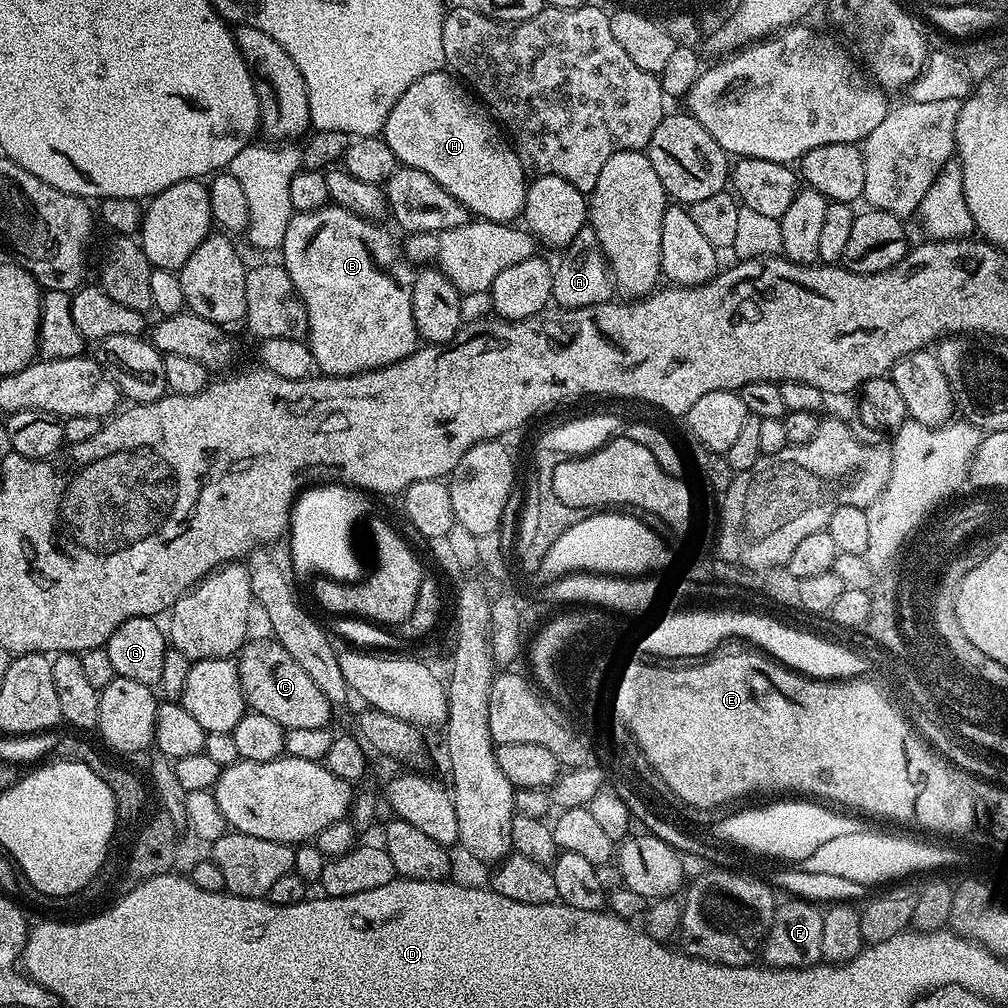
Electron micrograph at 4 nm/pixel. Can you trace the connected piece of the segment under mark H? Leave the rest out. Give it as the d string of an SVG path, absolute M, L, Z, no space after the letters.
M444 70L431 72L412 83L387 116L382 135L401 165L430 175L469 213L500 223L509 223L523 213L528 176L515 148L491 113L451 73Z

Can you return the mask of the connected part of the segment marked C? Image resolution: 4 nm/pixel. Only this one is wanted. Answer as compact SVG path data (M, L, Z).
M275 638L268 640L249 639L238 653L236 669L242 682L244 703L258 714L266 714L266 718L274 718L286 730L314 730L329 727L333 722L333 704L314 686L314 681Z

